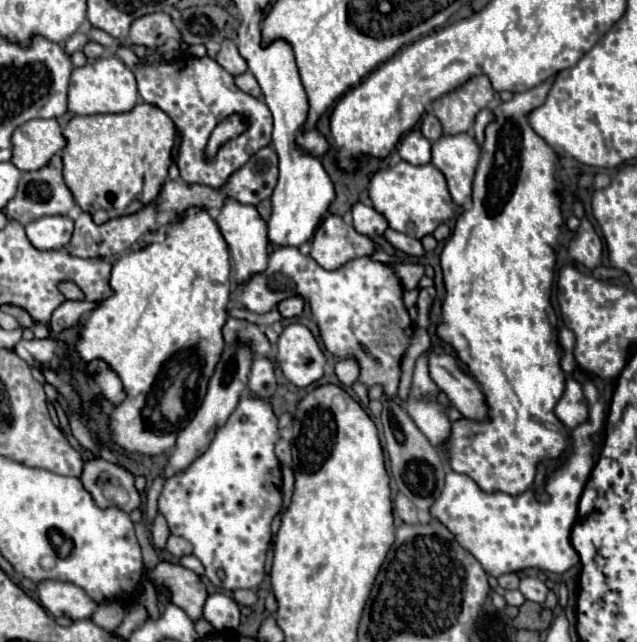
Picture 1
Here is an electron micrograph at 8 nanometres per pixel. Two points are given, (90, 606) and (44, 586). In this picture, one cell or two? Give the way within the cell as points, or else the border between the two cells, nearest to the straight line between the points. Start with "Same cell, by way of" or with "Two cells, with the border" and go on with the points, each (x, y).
Same cell, by way of (51, 597)

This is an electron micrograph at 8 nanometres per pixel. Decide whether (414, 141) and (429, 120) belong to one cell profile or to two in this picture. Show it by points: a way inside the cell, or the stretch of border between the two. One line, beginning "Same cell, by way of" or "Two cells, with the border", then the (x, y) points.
Two cells, with the border (418, 126), (419, 129), (422, 131), (422, 134), (431, 143)

